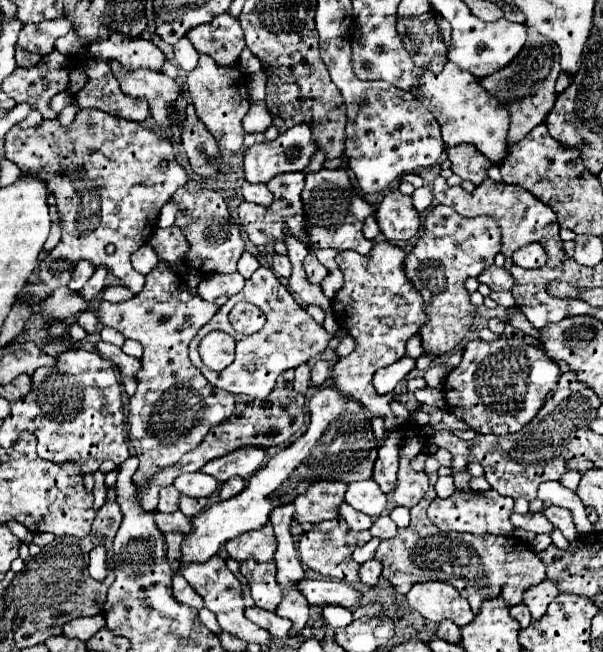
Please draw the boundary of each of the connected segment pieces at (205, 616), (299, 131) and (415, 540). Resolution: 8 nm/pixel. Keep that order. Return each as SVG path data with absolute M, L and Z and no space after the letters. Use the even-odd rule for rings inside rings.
M199 609L199 619L201 619L213 633L219 633L219 631L221 631L221 627L217 625L215 615L213 615L209 609Z
M299 123L283 133L279 133L277 139L273 141L263 141L263 143L255 143L253 147L245 149L243 153L243 177L249 183L267 183L269 179L273 179L275 175L281 173L289 173L289 171L305 171L311 155L317 151L317 143L313 139L311 133L311 125L307 123Z
M429 487L425 497L411 509L411 525L399 529L393 539L381 541L375 559L383 563L383 577L397 593L407 593L411 585L423 581L443 581L453 585L469 603L473 613L479 613L485 599L503 599L509 607L523 601L525 589L537 585L545 577L545 565L527 543L517 537L443 533L427 519L427 507L435 499L435 489Z

